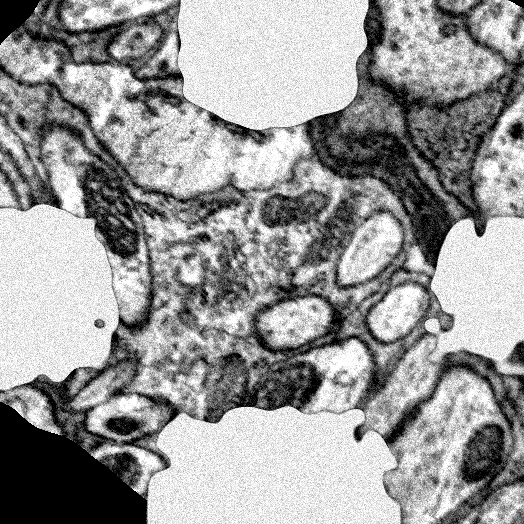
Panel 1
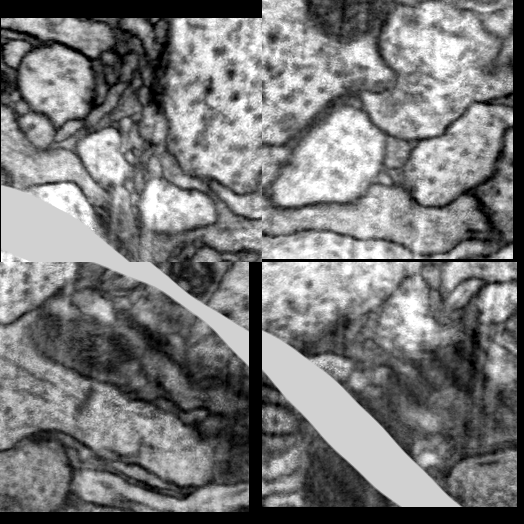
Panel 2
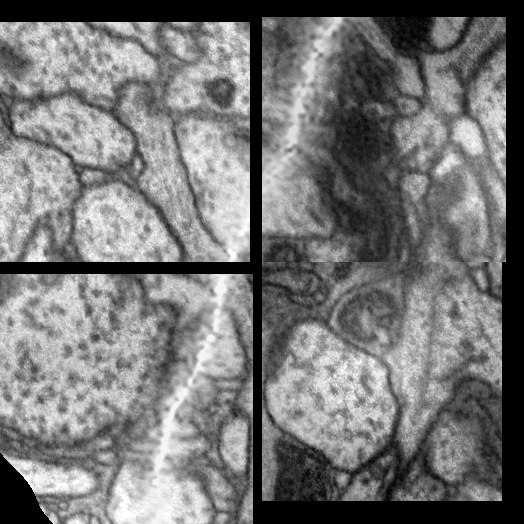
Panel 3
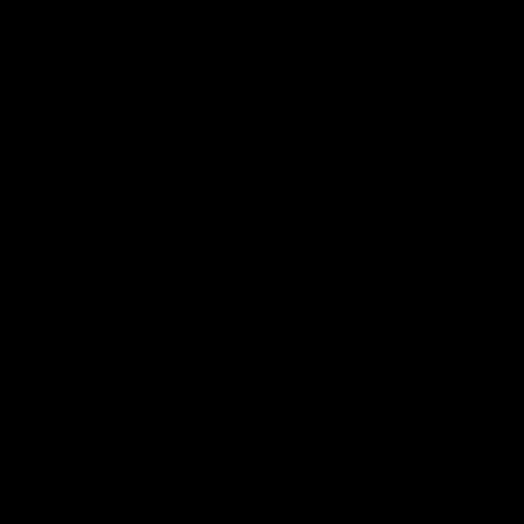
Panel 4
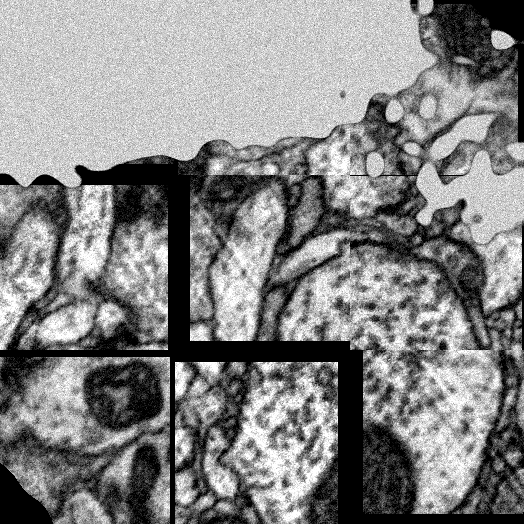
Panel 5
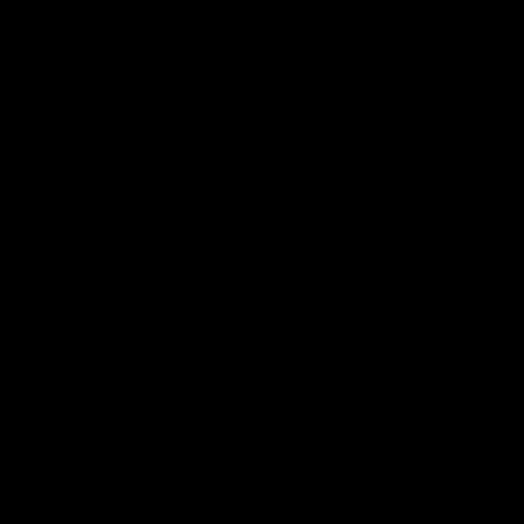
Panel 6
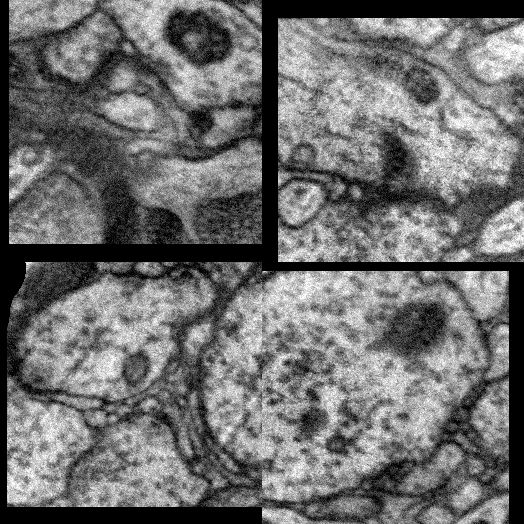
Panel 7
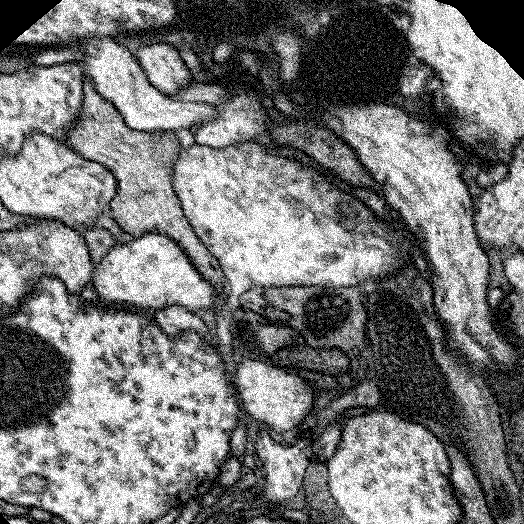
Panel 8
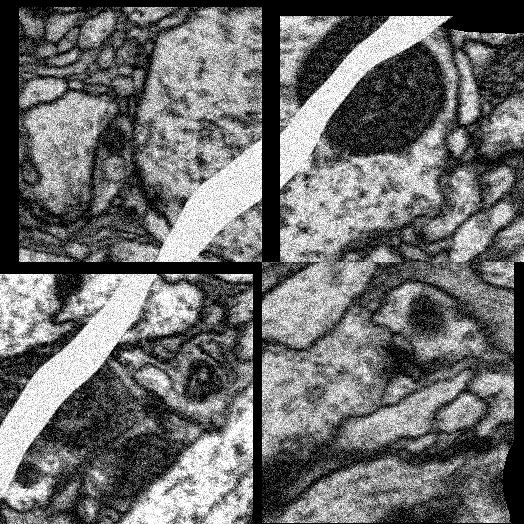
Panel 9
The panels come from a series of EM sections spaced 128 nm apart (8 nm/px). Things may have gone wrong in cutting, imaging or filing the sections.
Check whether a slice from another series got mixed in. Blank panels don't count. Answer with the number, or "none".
1

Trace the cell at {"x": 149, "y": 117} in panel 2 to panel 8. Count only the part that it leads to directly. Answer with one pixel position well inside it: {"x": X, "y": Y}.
{"x": 230, "y": 471}

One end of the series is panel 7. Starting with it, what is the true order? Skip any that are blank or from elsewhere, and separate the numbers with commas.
7, 5, 9, 8, 2, 3

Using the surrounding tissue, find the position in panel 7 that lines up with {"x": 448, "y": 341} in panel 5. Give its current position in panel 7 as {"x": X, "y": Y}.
{"x": 259, "y": 302}

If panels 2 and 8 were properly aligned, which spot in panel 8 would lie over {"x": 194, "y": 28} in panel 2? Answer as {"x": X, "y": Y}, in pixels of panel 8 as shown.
{"x": 128, "y": 495}

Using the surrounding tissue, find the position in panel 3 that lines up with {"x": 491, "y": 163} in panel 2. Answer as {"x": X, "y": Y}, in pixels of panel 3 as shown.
{"x": 60, "y": 91}

